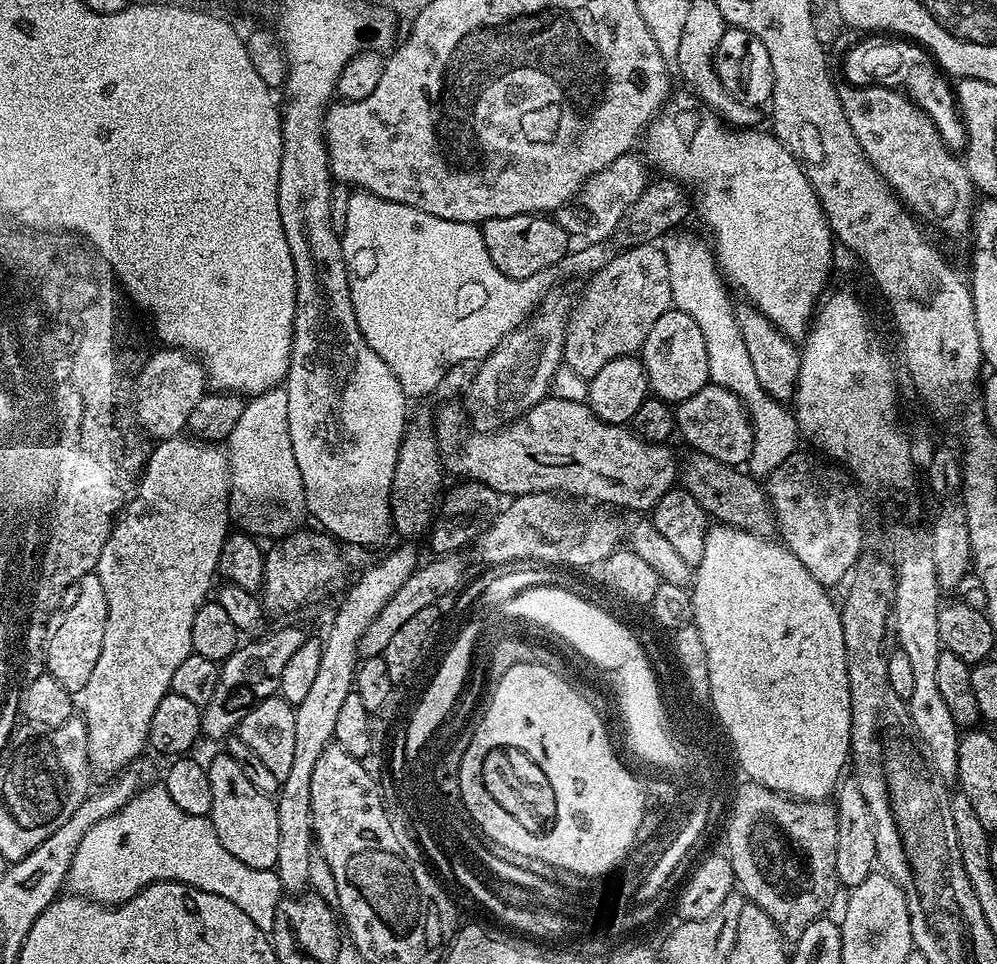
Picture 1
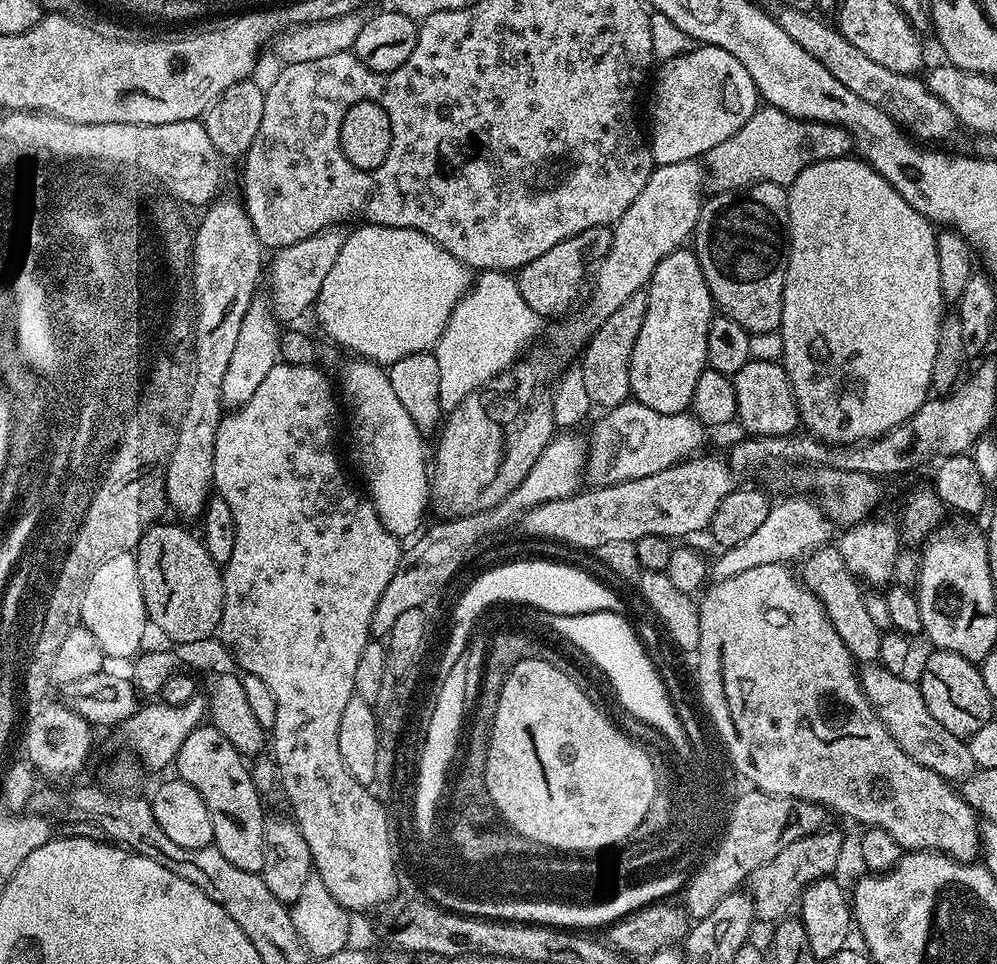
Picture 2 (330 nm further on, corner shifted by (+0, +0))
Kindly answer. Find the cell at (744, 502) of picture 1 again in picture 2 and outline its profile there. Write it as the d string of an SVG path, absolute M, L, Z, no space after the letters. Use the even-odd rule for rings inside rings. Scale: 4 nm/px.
M835 546L816 548L799 565L798 575L813 594L822 602L834 630L838 630L838 638L850 650L853 661L876 662L879 661L882 650L882 629L874 626L866 605L862 602L862 584L853 576L846 566L846 561Z

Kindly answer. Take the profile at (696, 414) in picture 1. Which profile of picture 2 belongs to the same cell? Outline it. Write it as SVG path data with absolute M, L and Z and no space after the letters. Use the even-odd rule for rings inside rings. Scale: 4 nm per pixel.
M754 360L746 362L742 370L732 377L736 395L736 420L745 428L749 437L791 436L801 427L800 411L783 363L774 360Z

